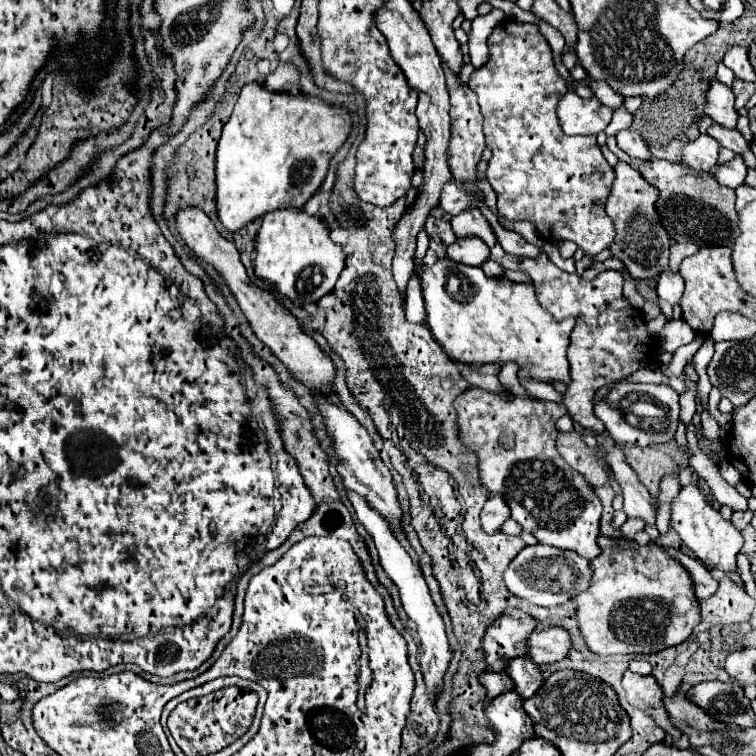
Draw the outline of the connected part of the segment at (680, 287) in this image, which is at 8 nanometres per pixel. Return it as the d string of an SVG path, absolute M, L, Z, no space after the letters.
M664 271L658 279L658 297L668 301L670 305L676 305L684 293L684 279L680 273L670 273L670 271Z

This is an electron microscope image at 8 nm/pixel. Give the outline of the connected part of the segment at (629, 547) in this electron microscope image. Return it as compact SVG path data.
M600 535L598 545L602 553L590 563L590 587L574 597L578 629L588 649L598 655L648 655L684 643L692 635L692 629L700 623L700 605L694 597L692 579L686 569L654 543L642 547L636 541Z

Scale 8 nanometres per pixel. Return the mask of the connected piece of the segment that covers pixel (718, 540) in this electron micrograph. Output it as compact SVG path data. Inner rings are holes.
M688 483L686 487L682 487L674 497L670 525L680 535L684 545L692 549L694 555L706 567L720 569L720 571L732 571L736 567L736 555L742 549L742 535L730 521L722 519L722 515L704 499L704 495L694 483Z

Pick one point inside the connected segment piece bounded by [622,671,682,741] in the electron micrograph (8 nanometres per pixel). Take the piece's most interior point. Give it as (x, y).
(643, 692)

